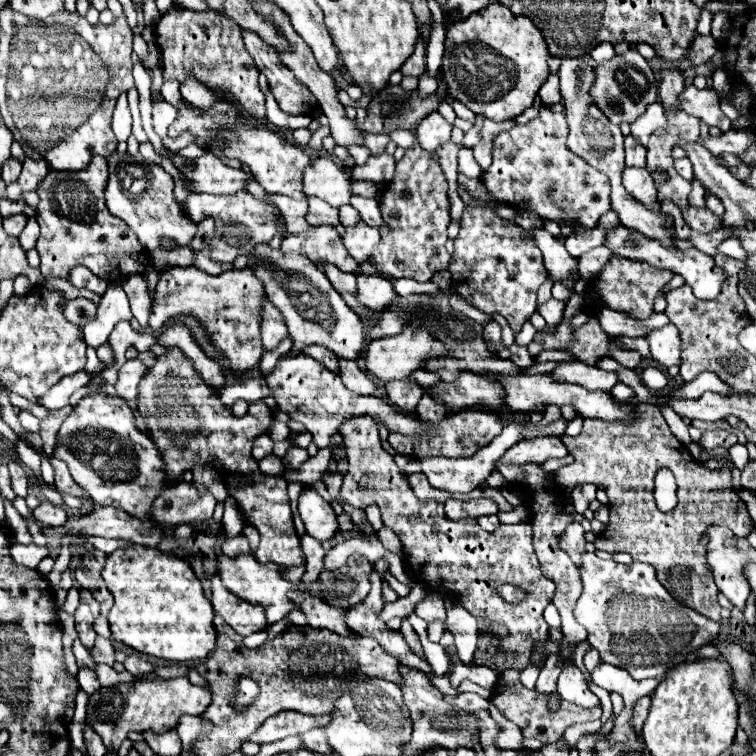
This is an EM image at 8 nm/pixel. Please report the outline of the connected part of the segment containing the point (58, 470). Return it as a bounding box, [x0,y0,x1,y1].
[50,456,88,498]

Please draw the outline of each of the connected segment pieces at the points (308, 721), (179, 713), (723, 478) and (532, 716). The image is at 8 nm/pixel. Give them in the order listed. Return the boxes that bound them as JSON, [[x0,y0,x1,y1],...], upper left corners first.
[[254,712,328,744],[86,676,212,750],[556,404,752,620],[490,670,602,744]]

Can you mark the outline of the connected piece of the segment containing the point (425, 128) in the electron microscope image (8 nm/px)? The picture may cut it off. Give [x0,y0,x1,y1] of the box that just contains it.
[416,112,452,152]

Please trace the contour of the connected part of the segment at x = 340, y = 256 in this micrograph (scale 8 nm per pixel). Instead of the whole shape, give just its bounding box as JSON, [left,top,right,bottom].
[282,224,358,274]

